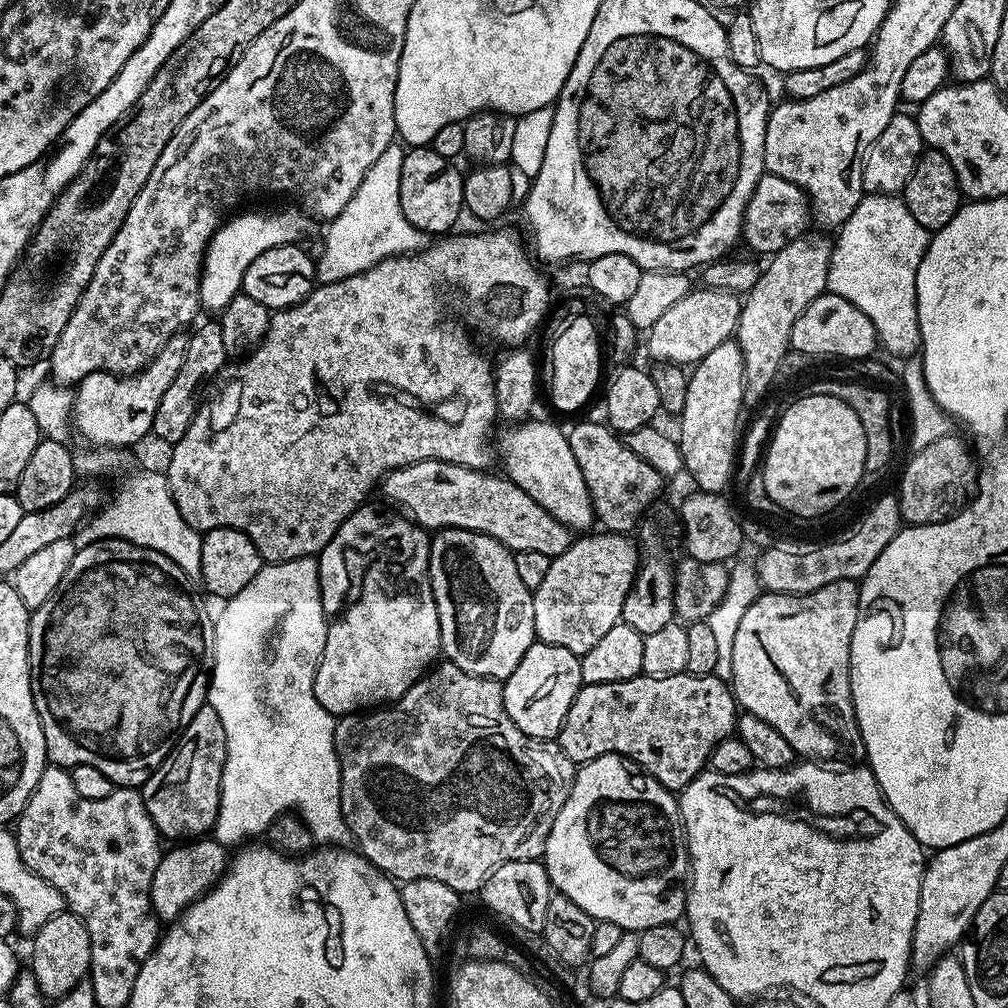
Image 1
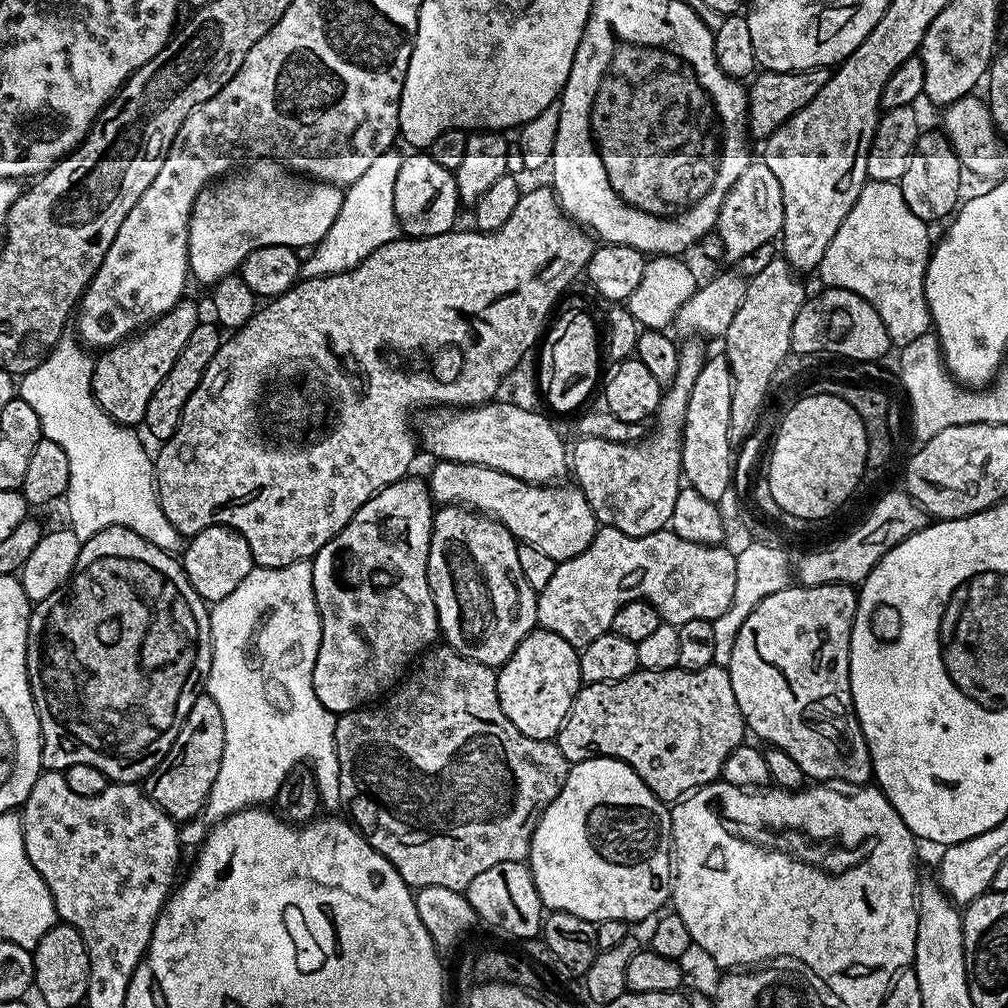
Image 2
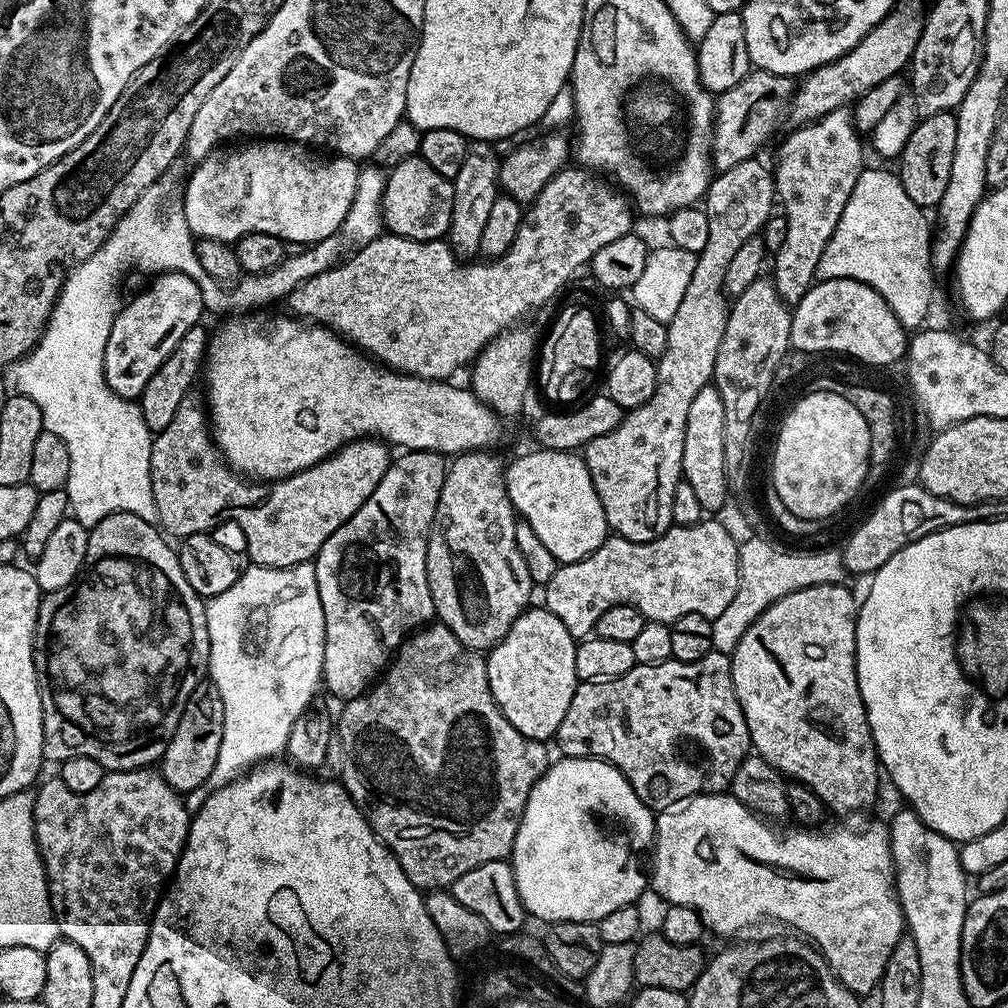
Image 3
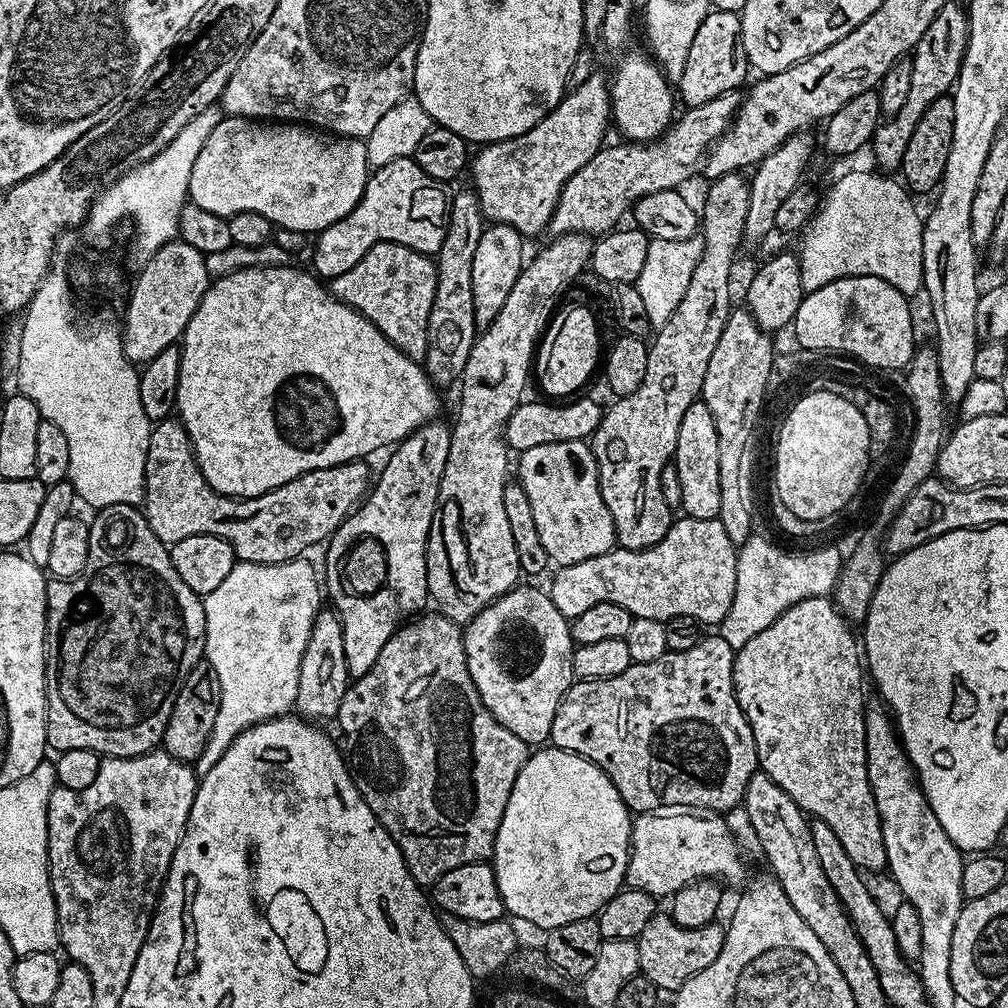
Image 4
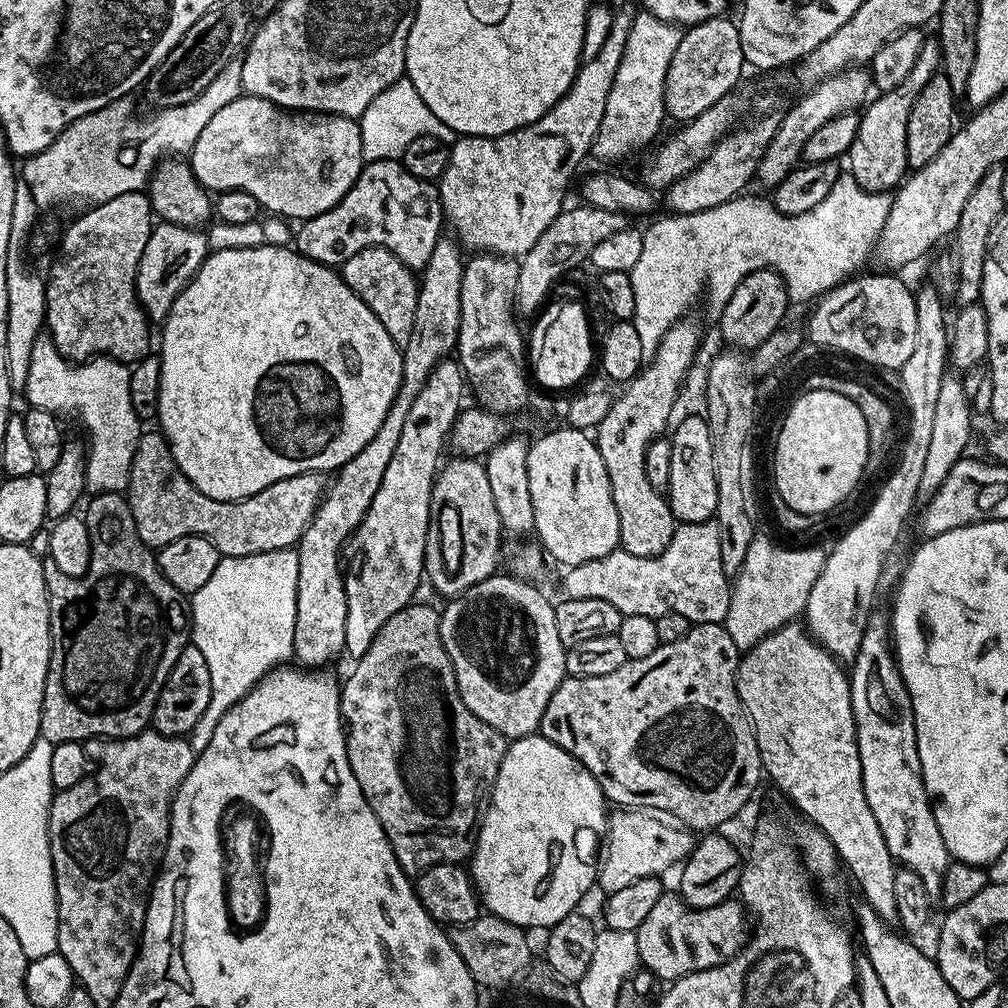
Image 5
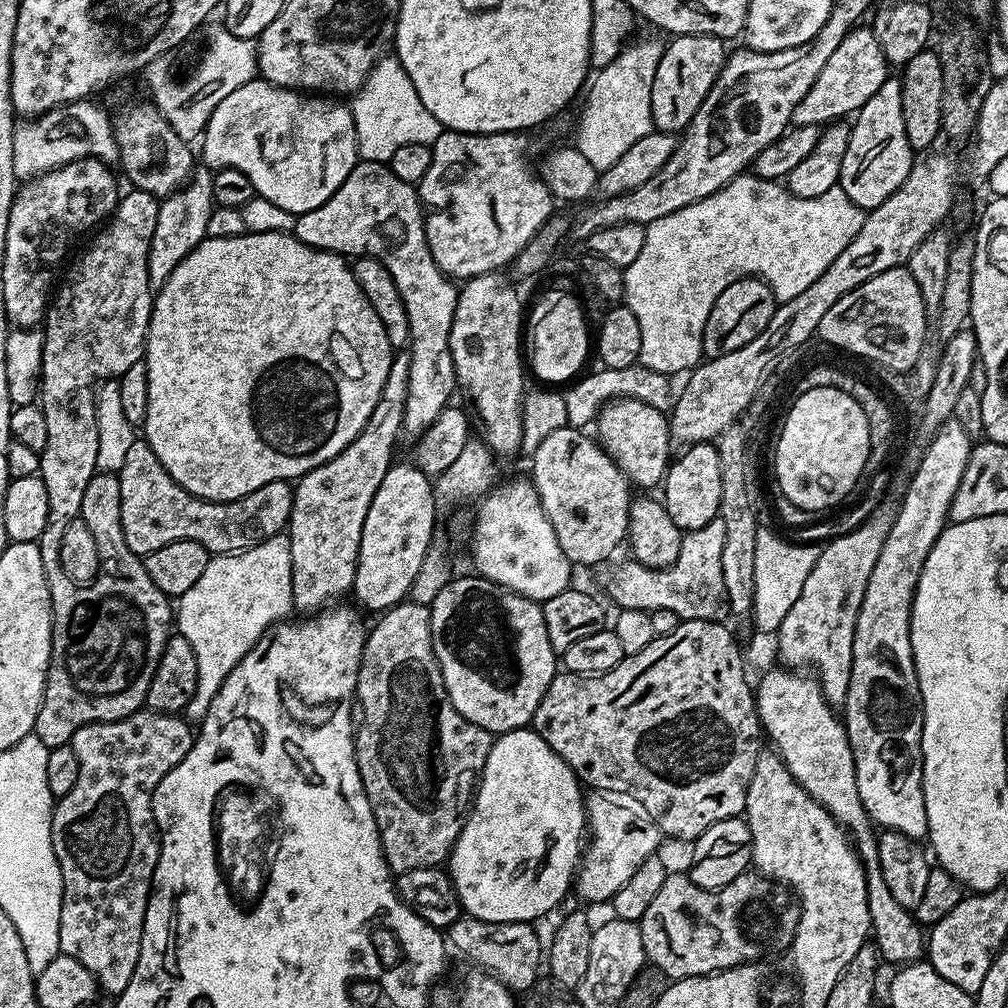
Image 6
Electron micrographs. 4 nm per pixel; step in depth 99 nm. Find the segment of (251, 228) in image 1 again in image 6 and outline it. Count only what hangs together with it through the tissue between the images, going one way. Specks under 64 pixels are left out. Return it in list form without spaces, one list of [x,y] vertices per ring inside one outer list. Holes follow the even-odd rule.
[[[253,78],[250,82],[238,86],[238,90],[234,90],[234,94],[222,98],[222,102],[218,102],[218,106],[212,109],[208,125],[206,125],[202,133],[202,141],[204,140],[203,163],[213,170],[222,168],[242,170],[242,174],[246,174],[246,178],[250,178],[257,196],[274,202],[274,206],[282,206],[282,210],[290,210],[296,217],[301,216],[306,210],[314,210],[318,206],[322,206],[322,202],[326,202],[326,198],[330,198],[330,194],[334,194],[334,190],[338,190],[338,186],[342,186],[342,182],[346,182],[350,170],[358,163],[356,117],[353,109],[349,105],[347,108],[344,103],[345,101],[340,98],[329,98],[324,94],[309,94],[303,90],[274,86],[265,80]]]

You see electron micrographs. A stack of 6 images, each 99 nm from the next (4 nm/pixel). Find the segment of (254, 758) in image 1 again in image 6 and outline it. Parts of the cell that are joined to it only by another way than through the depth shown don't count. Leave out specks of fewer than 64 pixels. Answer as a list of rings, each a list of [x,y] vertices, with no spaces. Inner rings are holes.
[[[281,534],[266,538],[258,546],[242,552],[216,554],[209,559],[206,571],[186,594],[178,598],[174,624],[179,635],[194,646],[198,658],[198,686],[194,698],[183,710],[183,717],[193,726],[206,718],[210,702],[222,682],[238,662],[266,635],[287,612],[293,611],[290,582],[290,542]]]

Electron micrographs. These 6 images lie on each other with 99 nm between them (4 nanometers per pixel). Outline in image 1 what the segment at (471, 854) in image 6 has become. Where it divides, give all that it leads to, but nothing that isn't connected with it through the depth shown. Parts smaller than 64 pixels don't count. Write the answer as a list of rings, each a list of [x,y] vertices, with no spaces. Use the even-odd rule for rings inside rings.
[[[599,756],[579,765],[576,779],[572,781],[570,794],[566,798],[562,810],[558,810],[558,818],[554,818],[554,826],[550,826],[542,863],[548,872],[548,880],[552,883],[553,889],[559,895],[570,898],[570,902],[582,906],[582,910],[586,910],[586,914],[590,914],[595,921],[614,922],[614,926],[639,934],[645,932],[650,926],[676,924],[679,916],[681,919],[685,915],[686,888],[684,883],[690,876],[690,861],[684,839],[684,829],[680,823],[680,806],[677,797],[669,789],[662,787],[647,772],[633,767],[623,756]]]

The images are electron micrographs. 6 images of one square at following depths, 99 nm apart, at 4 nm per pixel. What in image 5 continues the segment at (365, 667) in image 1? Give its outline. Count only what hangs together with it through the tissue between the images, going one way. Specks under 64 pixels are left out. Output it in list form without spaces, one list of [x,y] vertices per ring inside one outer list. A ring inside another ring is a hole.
[[[449,358],[430,374],[426,386],[414,398],[414,406],[410,406],[410,414],[406,414],[406,423],[402,426],[402,434],[398,437],[398,446],[390,458],[390,466],[386,466],[386,475],[382,477],[382,486],[378,486],[378,494],[374,494],[374,502],[370,502],[370,510],[362,518],[362,522],[354,530],[354,534],[344,545],[342,553],[342,571],[344,573],[344,589],[346,590],[346,638],[344,652],[359,658],[370,650],[370,642],[382,630],[382,626],[398,610],[413,603],[416,587],[424,576],[424,547],[428,533],[430,518],[430,502],[432,486],[436,483],[436,474],[441,467],[440,451],[446,448],[456,425],[456,417],[462,411],[466,396],[466,377],[457,361]]]

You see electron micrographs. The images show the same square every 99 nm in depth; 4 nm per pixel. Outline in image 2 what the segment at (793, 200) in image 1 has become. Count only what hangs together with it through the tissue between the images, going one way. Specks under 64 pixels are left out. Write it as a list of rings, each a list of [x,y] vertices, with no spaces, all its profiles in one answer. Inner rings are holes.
[[[749,162],[746,170],[738,174],[738,182],[730,186],[722,202],[714,230],[722,238],[724,256],[732,262],[740,261],[746,254],[754,254],[758,246],[773,243],[783,233],[782,186],[778,186],[778,178],[774,178],[770,166],[763,162]]]

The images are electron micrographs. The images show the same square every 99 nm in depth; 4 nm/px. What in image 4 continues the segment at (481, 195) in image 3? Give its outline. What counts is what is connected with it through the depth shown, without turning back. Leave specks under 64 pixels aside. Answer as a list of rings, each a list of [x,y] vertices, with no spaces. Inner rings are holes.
[[[475,191],[460,192],[451,197],[448,209],[448,229],[440,251],[435,253],[436,289],[428,314],[428,349],[422,361],[422,367],[433,385],[455,385],[458,374],[470,358],[470,350],[478,335],[478,325],[474,318],[474,290],[470,282],[470,270],[474,263],[474,250],[478,247],[478,238],[482,238],[486,221],[480,213],[480,203]]]

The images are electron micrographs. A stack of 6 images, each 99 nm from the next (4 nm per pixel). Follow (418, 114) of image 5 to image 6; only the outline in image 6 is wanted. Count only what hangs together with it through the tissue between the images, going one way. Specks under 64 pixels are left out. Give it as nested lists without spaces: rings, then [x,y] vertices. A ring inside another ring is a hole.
[[[385,54],[372,67],[366,82],[355,93],[354,115],[356,117],[356,151],[360,160],[379,160],[387,162],[394,150],[408,145],[409,142],[432,144],[440,137],[442,125],[438,118],[418,98],[410,74],[400,65],[395,55]]]

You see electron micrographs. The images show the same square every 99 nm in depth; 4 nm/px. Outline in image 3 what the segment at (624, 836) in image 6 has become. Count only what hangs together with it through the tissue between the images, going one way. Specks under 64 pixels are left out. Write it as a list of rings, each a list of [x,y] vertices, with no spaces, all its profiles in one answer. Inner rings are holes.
[[[712,792],[709,796],[692,796],[683,804],[673,807],[671,810],[664,810],[656,818],[656,838],[654,847],[650,852],[650,888],[656,891],[662,899],[668,900],[669,905],[681,904],[692,908],[700,915],[705,929],[709,933],[717,932],[720,936],[732,936],[735,932],[743,930],[747,924],[760,920],[763,916],[769,916],[772,920],[781,920],[792,928],[797,928],[801,937],[807,938],[818,949],[832,975],[840,981],[844,987],[854,993],[877,991],[880,979],[884,976],[886,964],[894,946],[905,935],[906,925],[904,923],[904,912],[900,908],[900,902],[896,899],[894,887],[894,869],[892,867],[892,847],[888,837],[889,825],[872,824],[861,832],[855,832],[852,828],[828,828],[823,830],[809,830],[804,826],[791,826],[785,832],[776,833],[771,823],[765,822],[756,813],[752,812],[742,802],[738,802],[731,794],[724,792]]]

